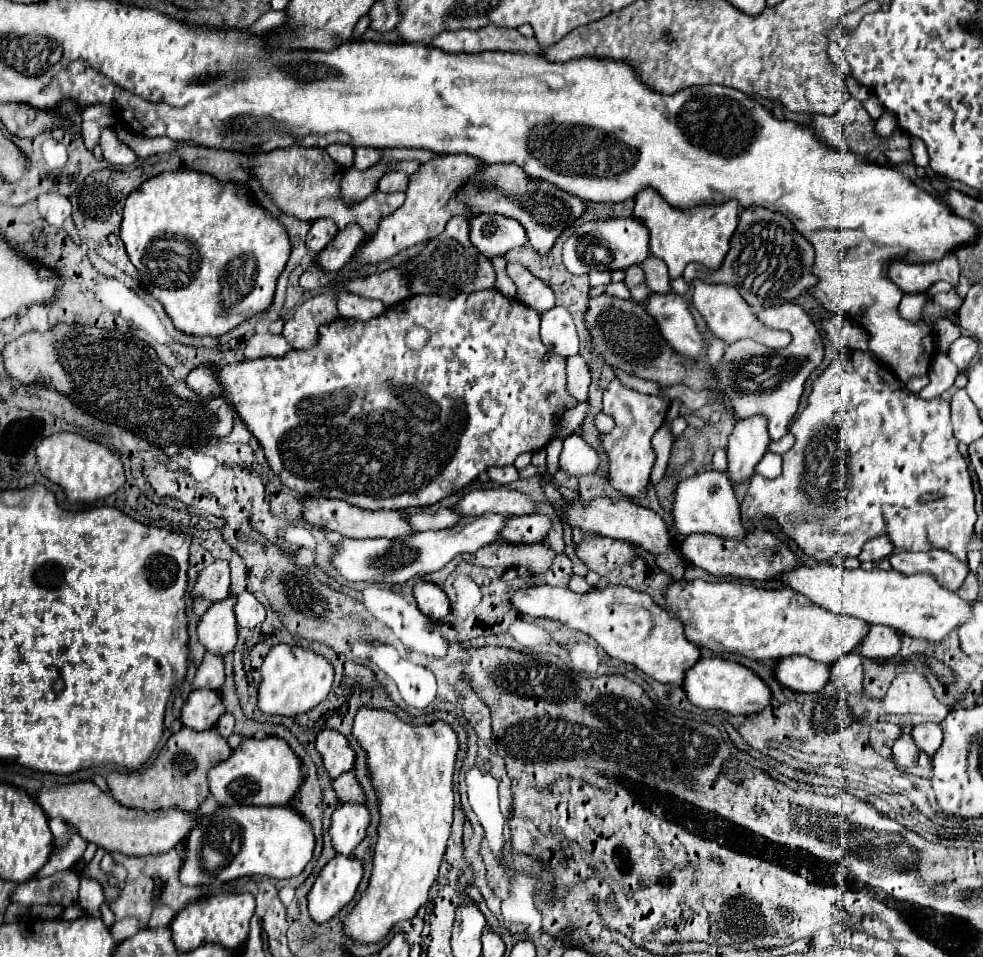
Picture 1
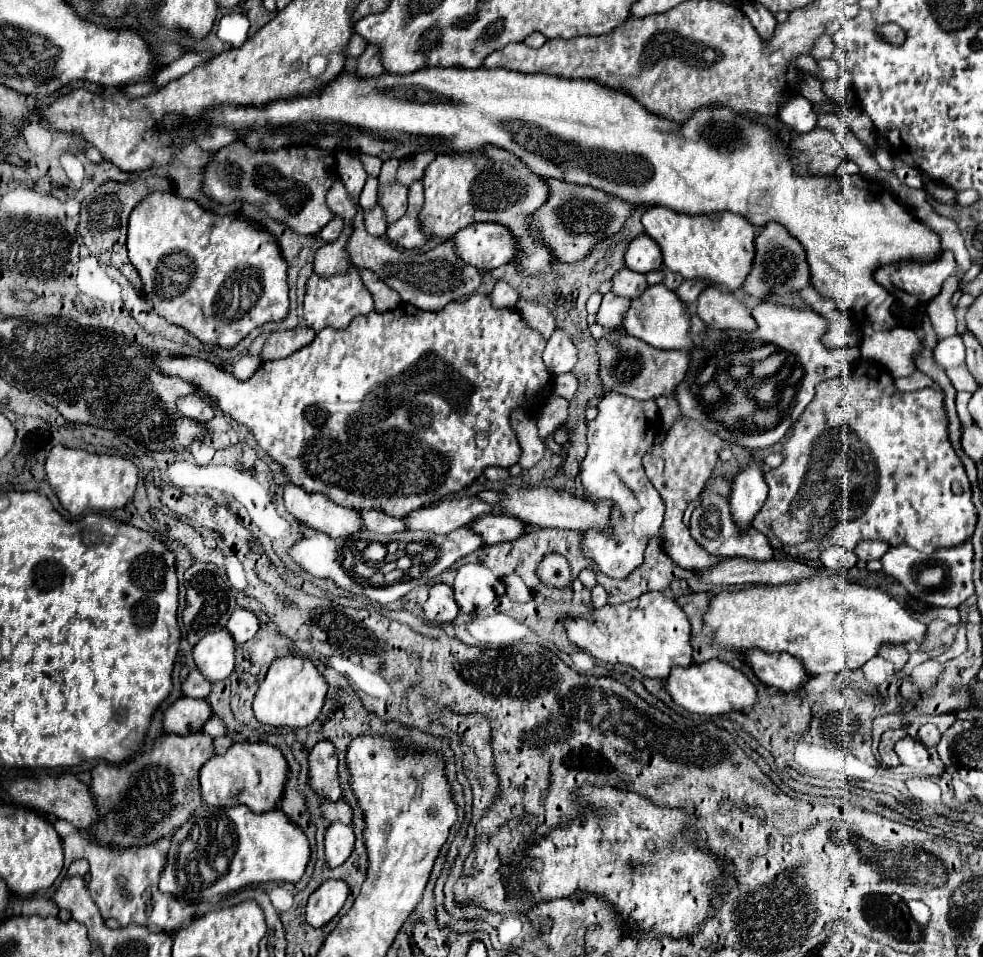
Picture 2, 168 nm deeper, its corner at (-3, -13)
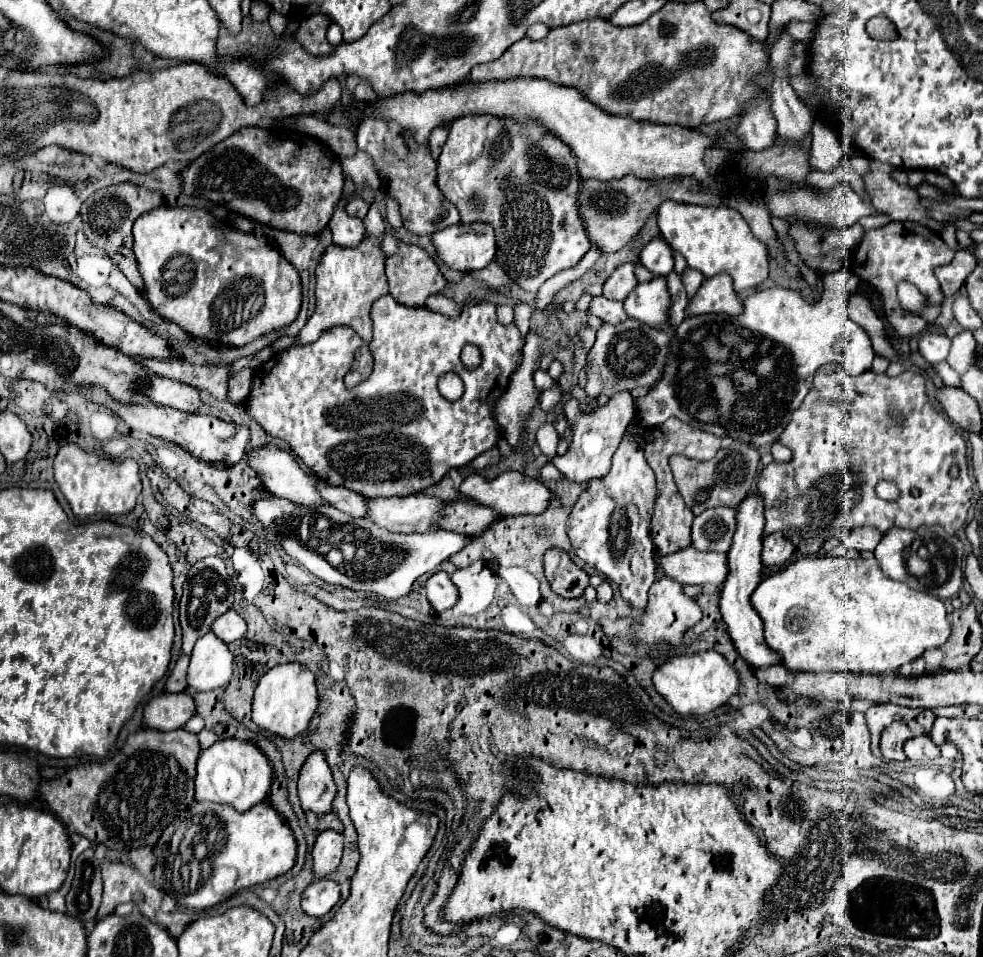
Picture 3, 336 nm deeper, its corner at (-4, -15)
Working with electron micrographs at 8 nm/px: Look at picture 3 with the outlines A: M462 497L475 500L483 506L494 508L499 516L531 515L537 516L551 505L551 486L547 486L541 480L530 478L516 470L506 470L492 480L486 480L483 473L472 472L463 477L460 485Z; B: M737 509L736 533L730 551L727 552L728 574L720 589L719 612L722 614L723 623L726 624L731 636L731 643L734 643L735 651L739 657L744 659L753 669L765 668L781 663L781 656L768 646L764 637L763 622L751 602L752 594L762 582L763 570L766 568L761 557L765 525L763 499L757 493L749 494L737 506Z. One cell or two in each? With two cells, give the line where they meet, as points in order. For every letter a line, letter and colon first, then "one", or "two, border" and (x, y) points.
A: one
B: one

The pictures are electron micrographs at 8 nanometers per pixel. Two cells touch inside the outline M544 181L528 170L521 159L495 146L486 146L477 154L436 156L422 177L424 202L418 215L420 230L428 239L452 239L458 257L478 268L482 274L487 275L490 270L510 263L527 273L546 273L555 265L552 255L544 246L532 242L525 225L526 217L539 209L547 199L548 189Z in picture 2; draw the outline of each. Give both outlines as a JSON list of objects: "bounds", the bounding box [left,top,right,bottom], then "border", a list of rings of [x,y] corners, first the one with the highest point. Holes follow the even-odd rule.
[{"bounds":[418,146,555,273],"border":[[[486,146],[477,154],[439,155],[422,177],[424,202],[418,215],[420,230],[428,239],[450,240],[469,225],[496,222],[507,226],[517,239],[519,254],[512,263],[527,273],[546,273],[555,265],[544,246],[536,245],[526,230],[526,217],[545,203],[548,189],[544,179],[533,174],[510,152]]]},{"bounds":[452,222,520,275],"border":[[[496,222],[469,225],[458,231],[452,240],[458,257],[485,275],[494,268],[512,263],[520,251],[511,230]]]}]

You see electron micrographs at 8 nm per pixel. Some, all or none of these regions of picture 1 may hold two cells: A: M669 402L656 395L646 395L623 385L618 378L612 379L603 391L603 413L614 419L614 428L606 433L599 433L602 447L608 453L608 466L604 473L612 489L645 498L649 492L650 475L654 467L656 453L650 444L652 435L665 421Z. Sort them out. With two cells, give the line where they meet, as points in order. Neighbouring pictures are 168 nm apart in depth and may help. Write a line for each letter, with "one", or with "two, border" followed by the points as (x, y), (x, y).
A: one

